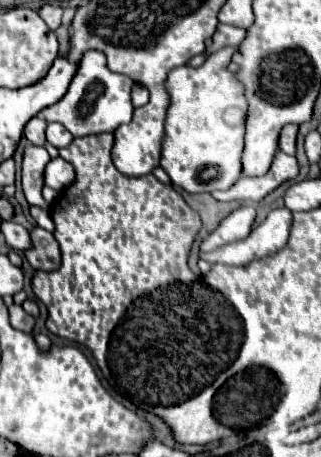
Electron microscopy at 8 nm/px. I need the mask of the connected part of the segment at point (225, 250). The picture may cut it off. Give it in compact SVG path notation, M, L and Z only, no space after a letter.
M287 207L275 209L267 215L267 219L251 231L249 237L241 241L233 241L223 245L211 253L201 253L211 263L227 263L227 265L245 265L253 259L261 259L277 253L289 237L291 227L291 211Z

